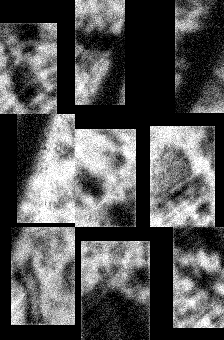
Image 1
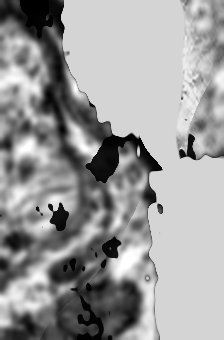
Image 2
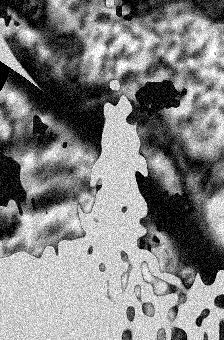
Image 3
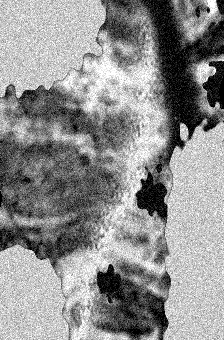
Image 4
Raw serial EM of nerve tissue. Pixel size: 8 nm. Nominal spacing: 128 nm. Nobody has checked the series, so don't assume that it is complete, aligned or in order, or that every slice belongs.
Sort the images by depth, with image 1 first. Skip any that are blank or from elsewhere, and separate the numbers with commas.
1, 3, 2, 4

